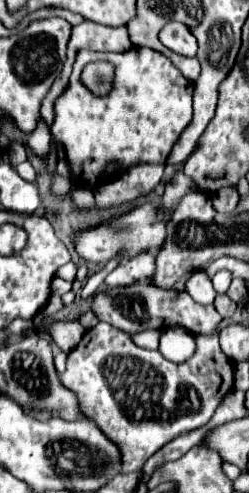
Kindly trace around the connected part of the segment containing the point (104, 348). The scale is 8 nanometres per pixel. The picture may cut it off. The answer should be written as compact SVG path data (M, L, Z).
M101 321L89 329L81 343L69 353L67 371L61 373L61 383L77 393L83 413L119 447L121 475L127 475L131 471L141 471L143 463L165 443L203 427L213 417L215 409L233 387L233 367L229 367L227 355L221 353L217 335L197 335L197 353L183 363L171 363L159 351L137 347L127 333Z

